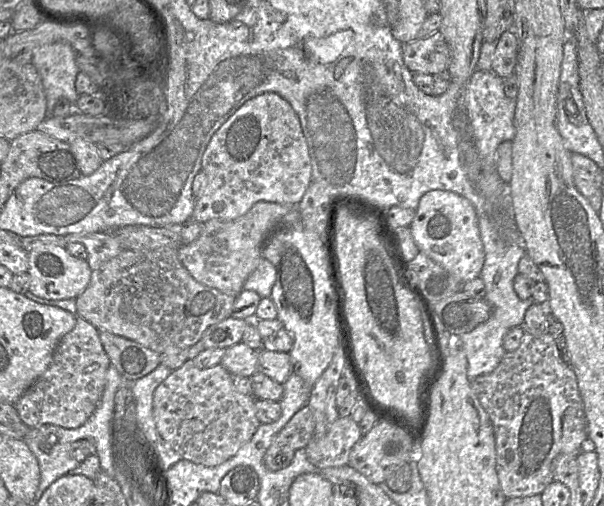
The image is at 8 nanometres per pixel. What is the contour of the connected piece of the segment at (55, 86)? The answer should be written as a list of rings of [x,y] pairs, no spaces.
[[[53,43],[34,50],[31,63],[40,74],[47,103],[47,117],[52,115],[56,102],[66,98],[72,105],[72,113],[78,99],[75,81],[79,68],[77,52],[66,43]]]

